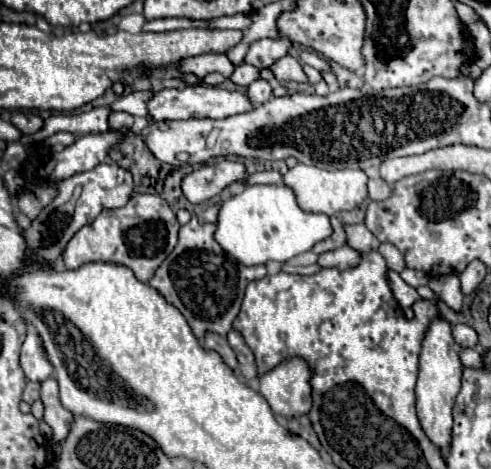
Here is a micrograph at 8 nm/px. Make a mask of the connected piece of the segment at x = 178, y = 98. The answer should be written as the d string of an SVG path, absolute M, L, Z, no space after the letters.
M196 84L184 88L164 88L160 92L154 92L146 108L152 120L162 122L162 120L186 120L186 118L228 118L234 114L248 112L254 106L248 102L246 94L242 92L228 92L210 84Z

